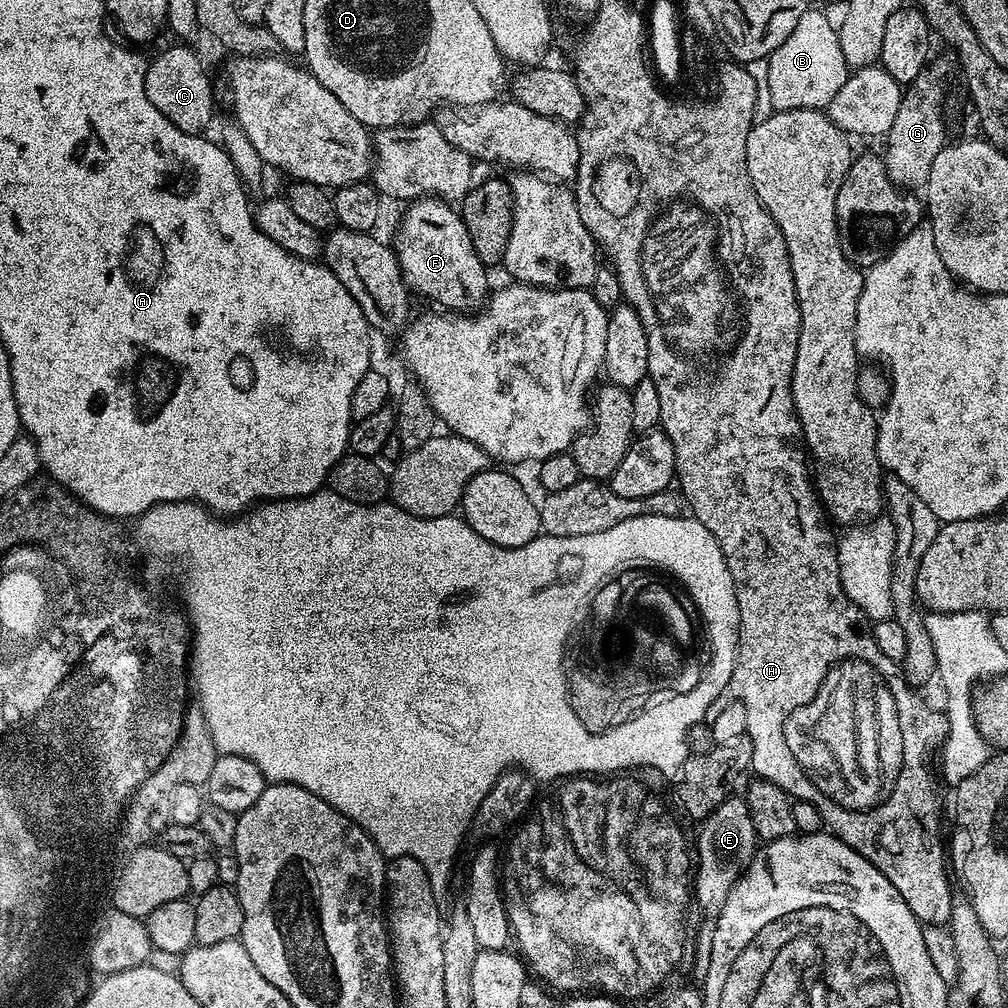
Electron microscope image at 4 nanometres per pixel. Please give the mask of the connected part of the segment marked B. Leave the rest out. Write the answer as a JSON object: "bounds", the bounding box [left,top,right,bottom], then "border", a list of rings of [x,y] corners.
{"bounds":[768,6,850,112],"border":[[[816,6],[808,7],[798,18],[798,26],[768,55],[768,85],[770,100],[777,112],[798,110],[799,108],[827,109],[828,103],[838,90],[843,88],[850,75],[846,58],[842,54],[839,31],[828,21],[824,12],[819,12]]]}

